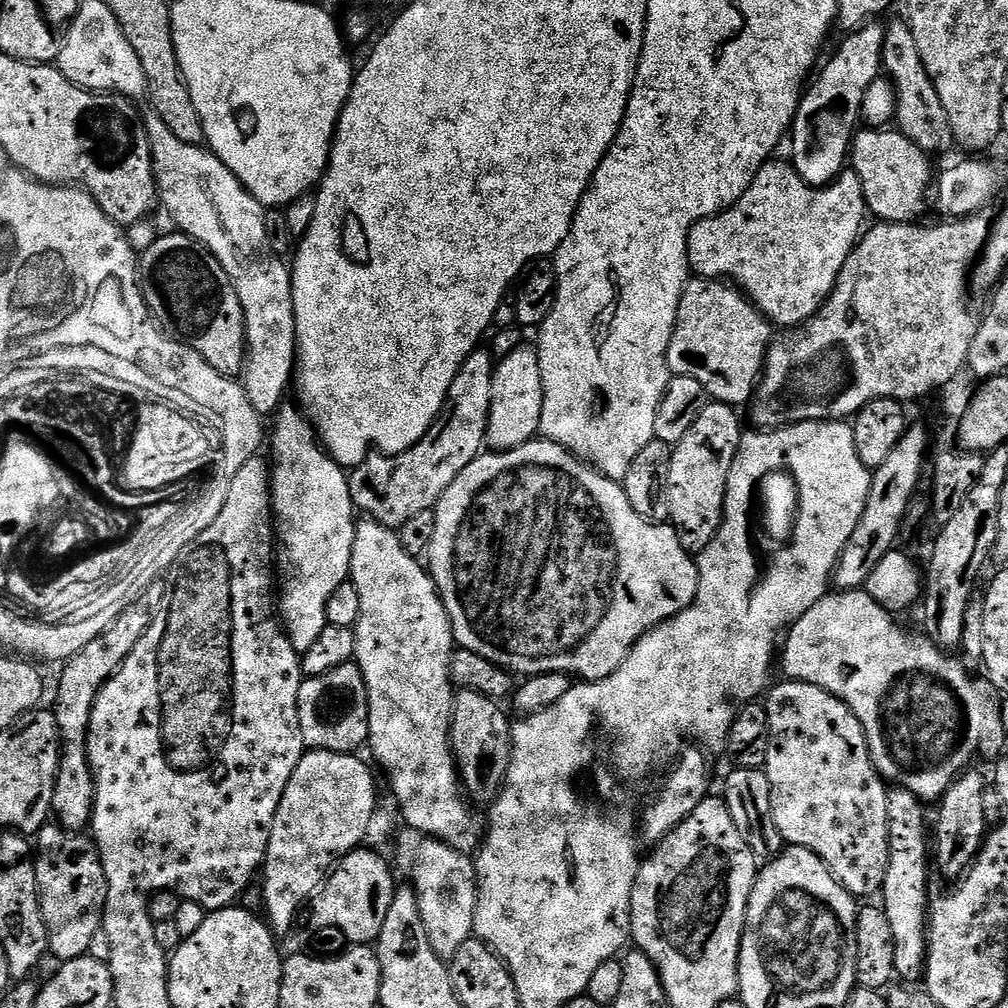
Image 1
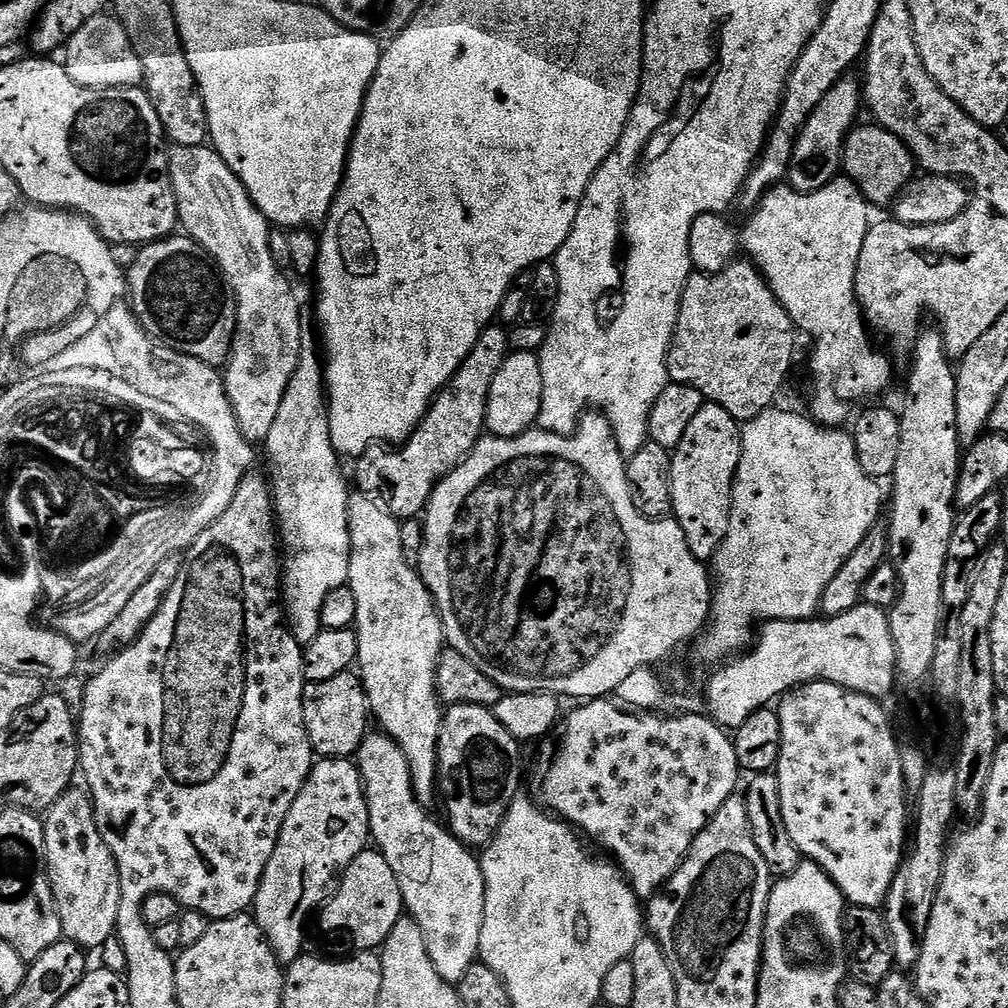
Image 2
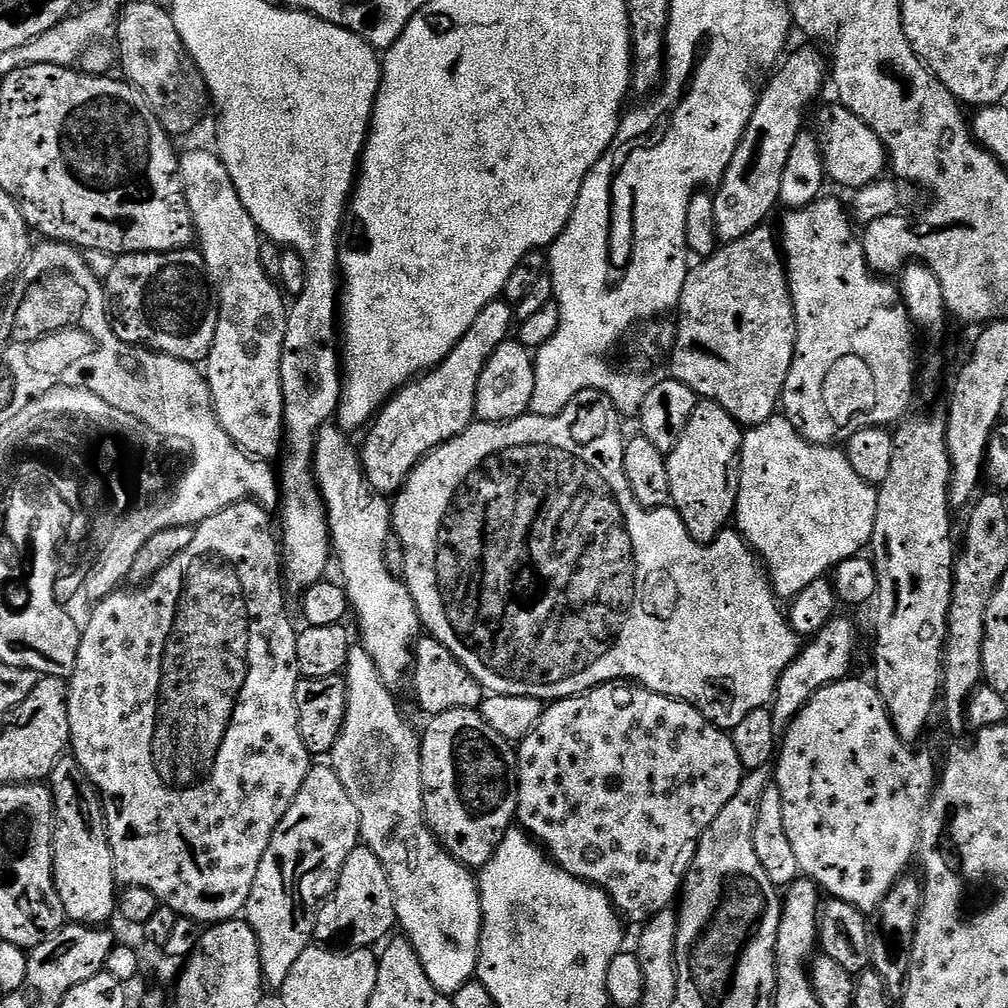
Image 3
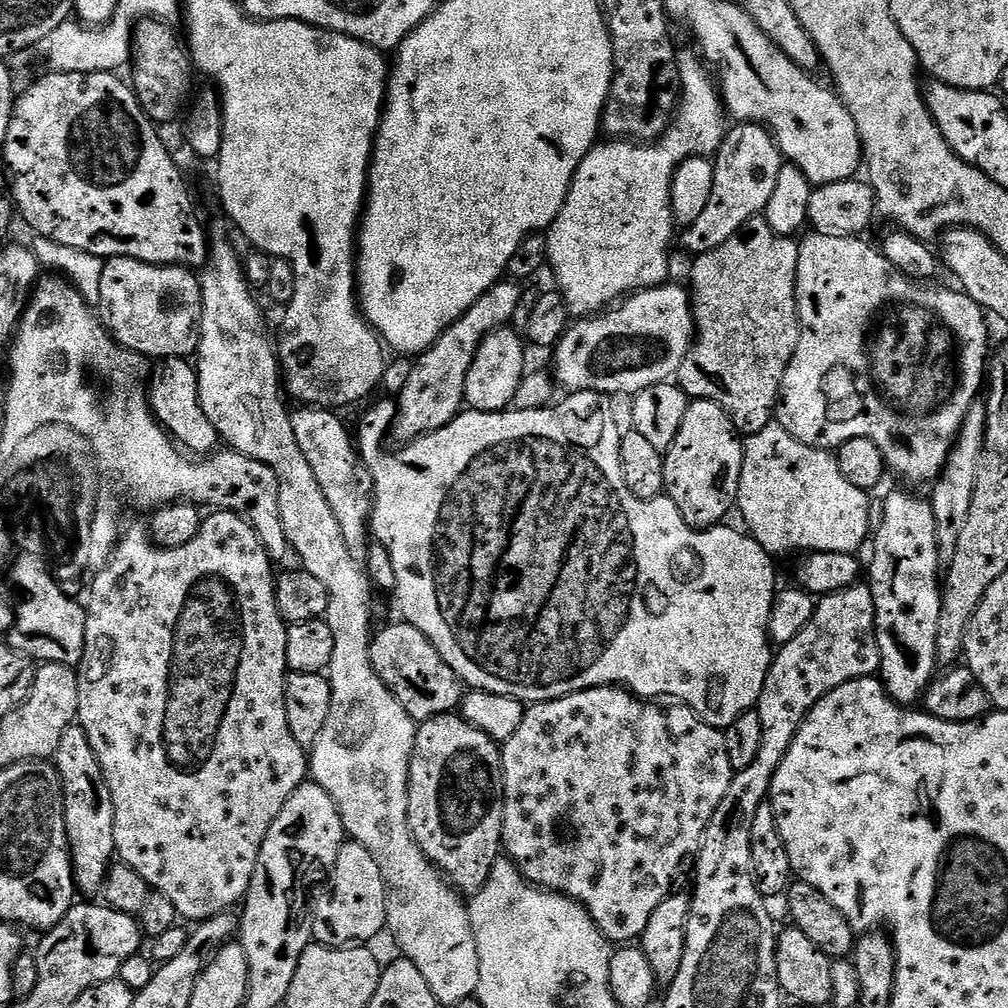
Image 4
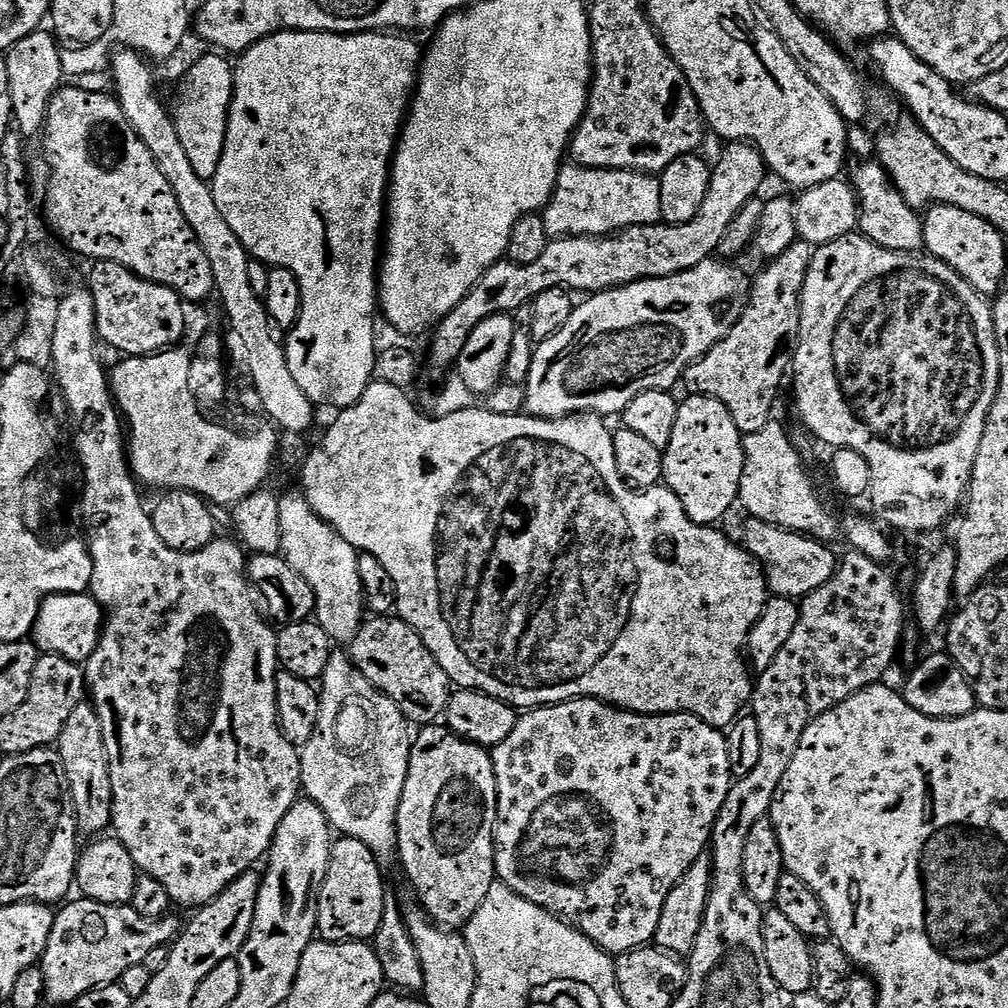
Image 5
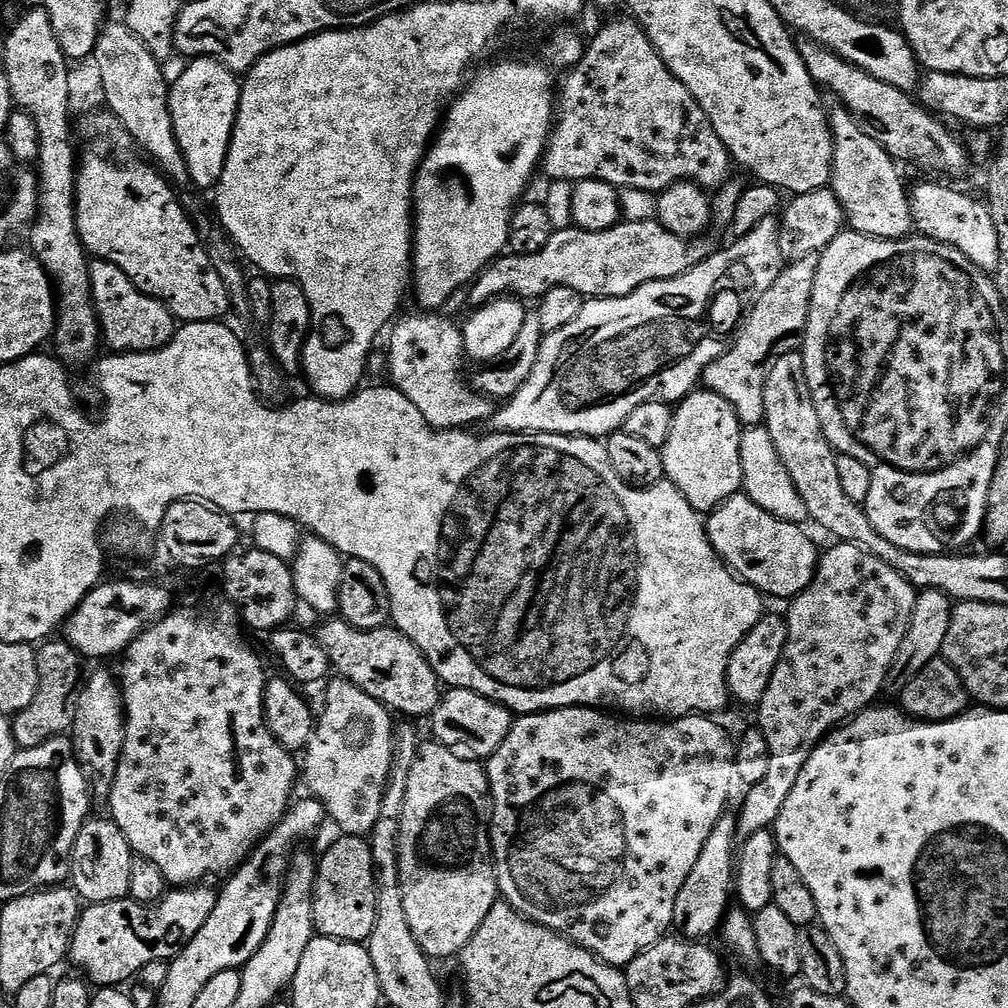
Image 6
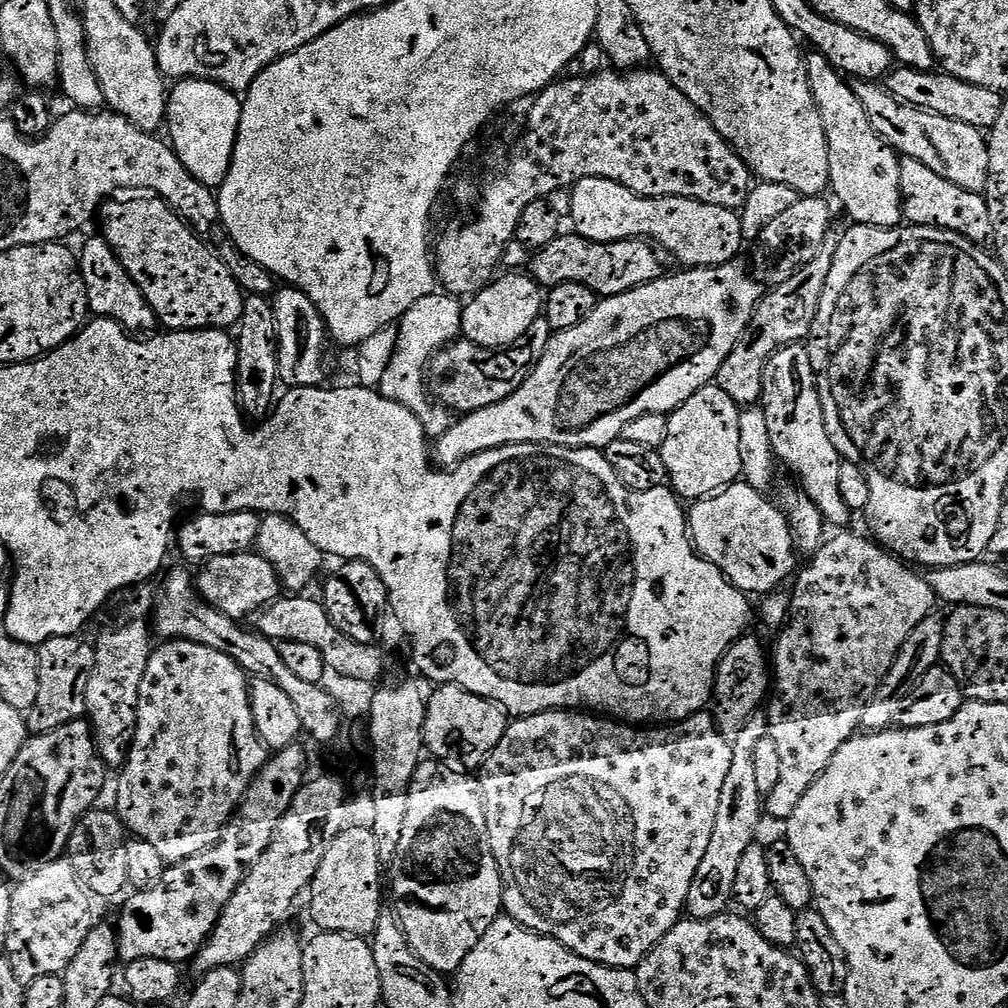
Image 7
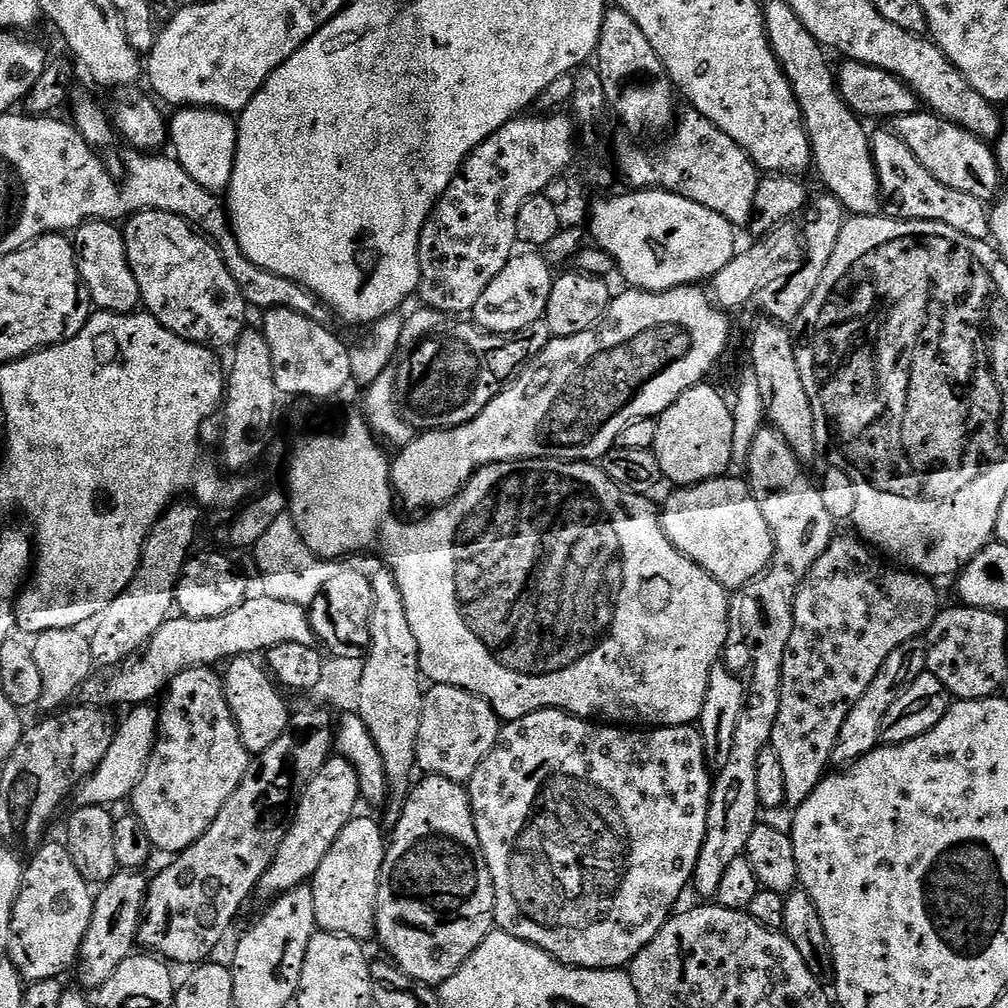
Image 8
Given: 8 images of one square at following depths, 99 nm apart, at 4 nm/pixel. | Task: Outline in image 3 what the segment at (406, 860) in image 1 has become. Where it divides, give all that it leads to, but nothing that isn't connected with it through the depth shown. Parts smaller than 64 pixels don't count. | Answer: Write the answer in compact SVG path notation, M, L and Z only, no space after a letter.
M363 650L349 651L346 683L348 710L336 747L330 753L331 767L335 768L342 786L346 786L346 794L350 794L358 810L363 847L370 849L378 862L382 862L383 875L394 894L399 927L404 927L403 935L418 954L426 978L434 982L438 991L454 994L462 990L462 986L473 983L480 961L480 931L484 929L480 885L469 869L448 855L425 821L424 787L420 781L421 737L408 725L407 718L392 698L393 691Z

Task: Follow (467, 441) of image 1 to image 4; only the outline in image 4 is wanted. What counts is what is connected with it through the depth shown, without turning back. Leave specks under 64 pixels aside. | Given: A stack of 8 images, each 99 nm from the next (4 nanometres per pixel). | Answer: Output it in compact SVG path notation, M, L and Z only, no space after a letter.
M516 282L495 284L458 323L453 324L419 357L410 380L398 393L394 432L401 436L401 441L411 442L429 432L437 432L460 415L466 404L464 387L480 342L488 333L505 327L508 319L519 310L520 288L521 285Z

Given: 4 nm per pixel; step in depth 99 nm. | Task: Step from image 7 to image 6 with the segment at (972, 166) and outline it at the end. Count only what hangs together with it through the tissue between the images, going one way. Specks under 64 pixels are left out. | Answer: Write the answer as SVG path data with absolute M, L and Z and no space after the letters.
M804 38L799 41L798 47L812 81L825 93L833 92L840 99L837 101L856 117L858 126L862 126L862 130L870 134L874 142L884 147L893 160L905 165L921 164L936 172L960 172L970 164L965 141L959 140L939 115L929 112L909 93L886 86L886 82L878 82L878 78L870 78L866 70L858 70L858 66L838 58L838 54L826 50L826 46L818 42Z

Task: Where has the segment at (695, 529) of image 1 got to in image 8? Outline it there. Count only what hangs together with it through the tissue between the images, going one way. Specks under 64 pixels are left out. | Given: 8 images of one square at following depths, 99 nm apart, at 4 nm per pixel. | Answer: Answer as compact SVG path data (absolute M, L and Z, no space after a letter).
M705 382L695 384L690 390L683 392L672 405L659 416L656 420L656 446L655 453L660 463L660 470L665 481L673 480L676 486L691 486L693 484L704 484L707 480L714 480L725 475L727 468L733 467L732 463L732 447L734 446L734 418L732 417L732 404L729 401L724 401L724 396L716 388L711 388L711 383Z

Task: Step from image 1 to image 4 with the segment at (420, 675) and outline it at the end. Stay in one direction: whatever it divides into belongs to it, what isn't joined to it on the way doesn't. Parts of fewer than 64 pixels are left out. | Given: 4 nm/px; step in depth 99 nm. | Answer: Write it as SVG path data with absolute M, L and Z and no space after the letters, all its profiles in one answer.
M315 406L297 409L291 413L294 436L302 454L306 454L306 462L310 462L310 470L314 470L314 478L318 478L318 486L322 486L322 494L326 494L326 502L330 502L330 510L334 510L334 518L338 518L342 534L349 538L362 535L373 519L374 485L370 470L360 459L353 433L348 433L335 411Z

